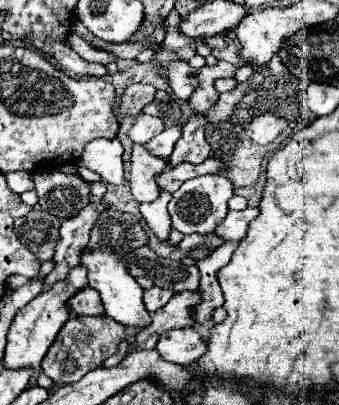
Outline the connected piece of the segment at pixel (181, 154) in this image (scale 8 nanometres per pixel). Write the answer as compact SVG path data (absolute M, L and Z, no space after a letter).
M193 115L185 125L181 139L175 143L173 153L169 155L169 163L175 167L179 163L203 163L211 155L211 147L205 141L205 117Z

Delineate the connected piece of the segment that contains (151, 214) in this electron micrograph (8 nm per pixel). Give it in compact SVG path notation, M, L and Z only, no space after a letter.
M161 189L159 199L139 205L139 211L141 211L143 219L147 221L147 227L155 233L155 237L159 241L167 241L167 237L171 233L171 221L169 221L169 213L167 213L169 199L171 199L171 193Z

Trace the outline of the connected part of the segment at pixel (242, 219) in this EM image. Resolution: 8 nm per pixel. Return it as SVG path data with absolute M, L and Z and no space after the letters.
M247 207L243 211L229 211L215 233L227 241L241 241L247 233L251 219L255 219L257 215L259 215L259 207Z

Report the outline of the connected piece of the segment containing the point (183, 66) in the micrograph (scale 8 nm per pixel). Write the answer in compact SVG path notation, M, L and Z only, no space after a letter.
M173 61L163 69L163 77L167 77L173 93L187 101L193 89L197 87L197 71L187 61Z

